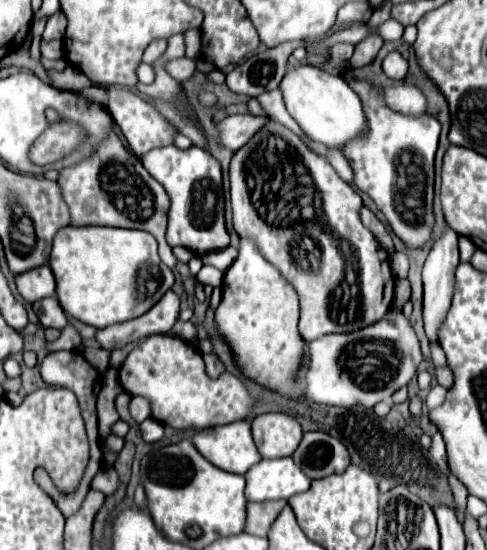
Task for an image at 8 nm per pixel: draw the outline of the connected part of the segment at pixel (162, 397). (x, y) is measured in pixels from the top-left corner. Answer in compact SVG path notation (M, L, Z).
M152 334L148 338L144 338L124 360L124 364L120 366L120 384L122 388L130 394L130 396L144 396L150 402L152 408L152 418L156 418L162 424L168 424L172 428L178 430L186 430L186 428L212 428L212 426L222 426L222 424L230 424L236 420L248 420L248 416L254 412L256 408L256 400L254 396L248 392L248 388L244 386L244 382L240 382L238 376L234 376L232 372L226 372L224 376L212 380L206 376L204 372L204 360L202 354L186 340L182 340L180 336L168 336L168 334Z

